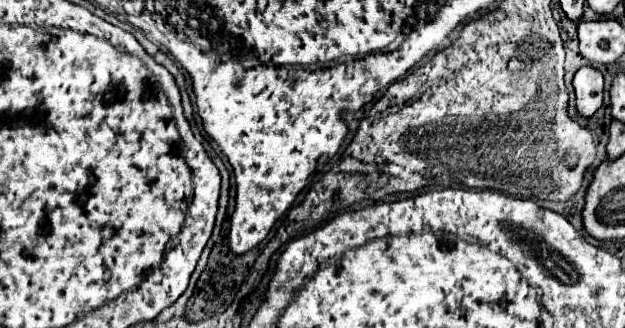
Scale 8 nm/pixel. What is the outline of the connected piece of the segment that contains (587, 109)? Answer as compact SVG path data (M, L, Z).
M581 67L573 77L577 115L589 119L603 105L603 75L593 67Z

